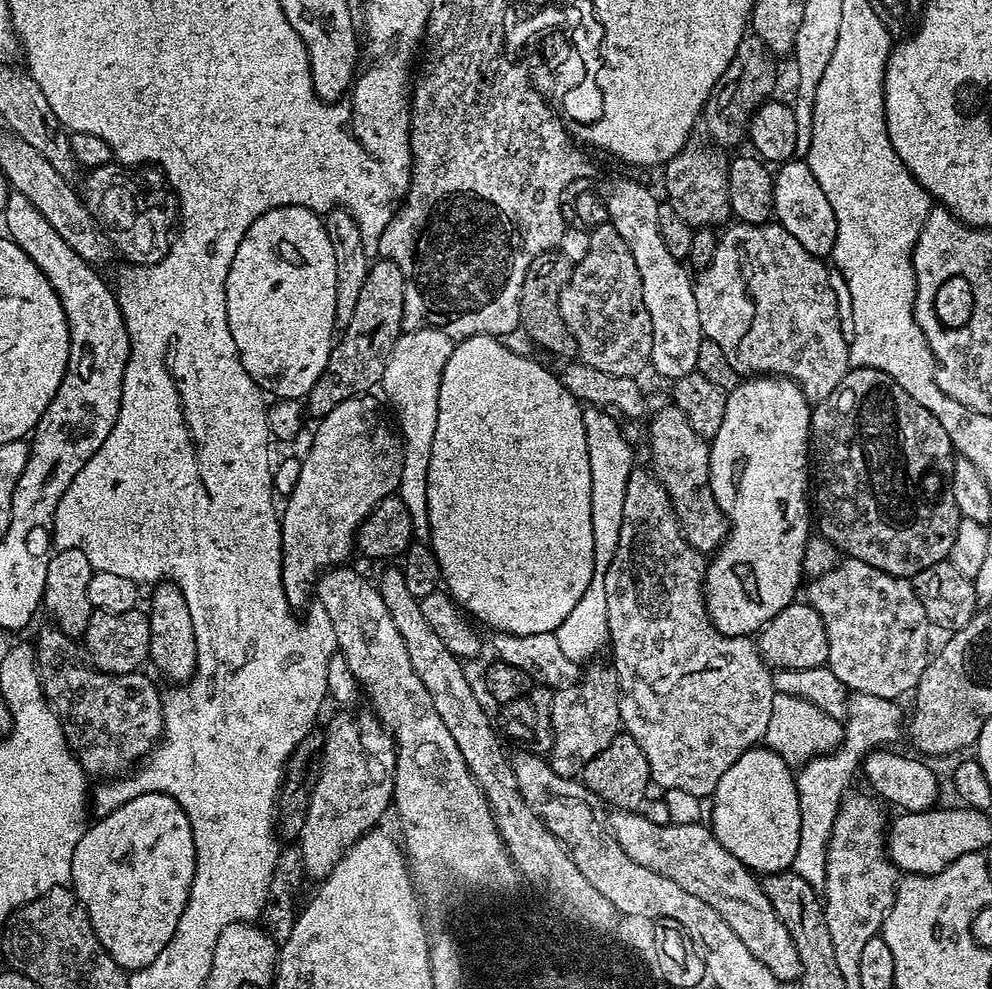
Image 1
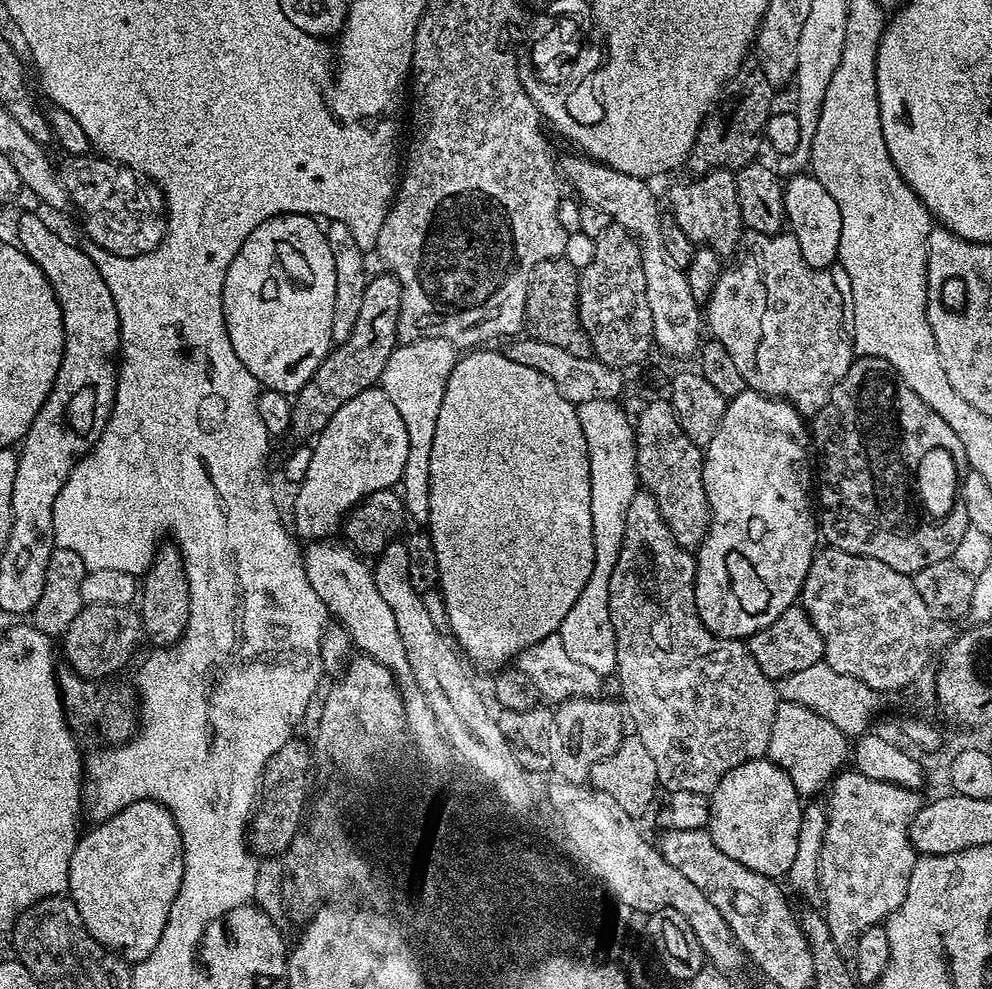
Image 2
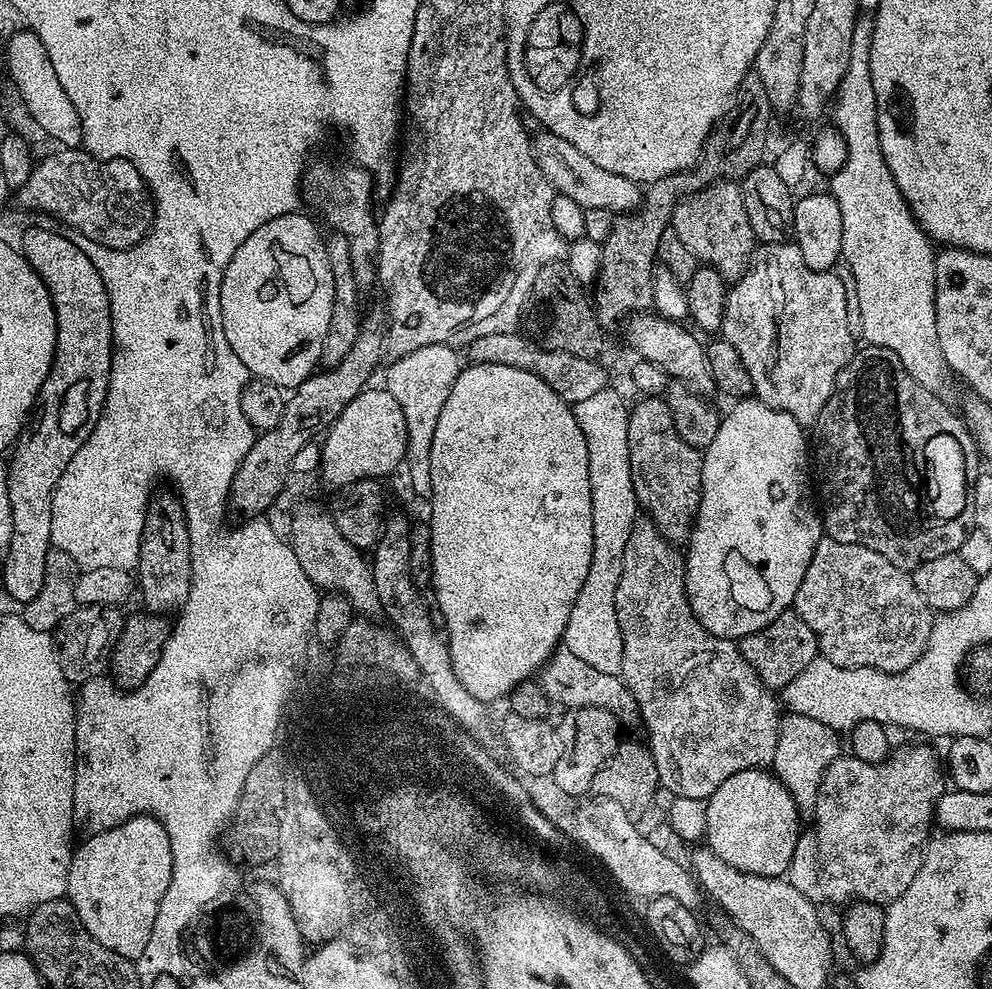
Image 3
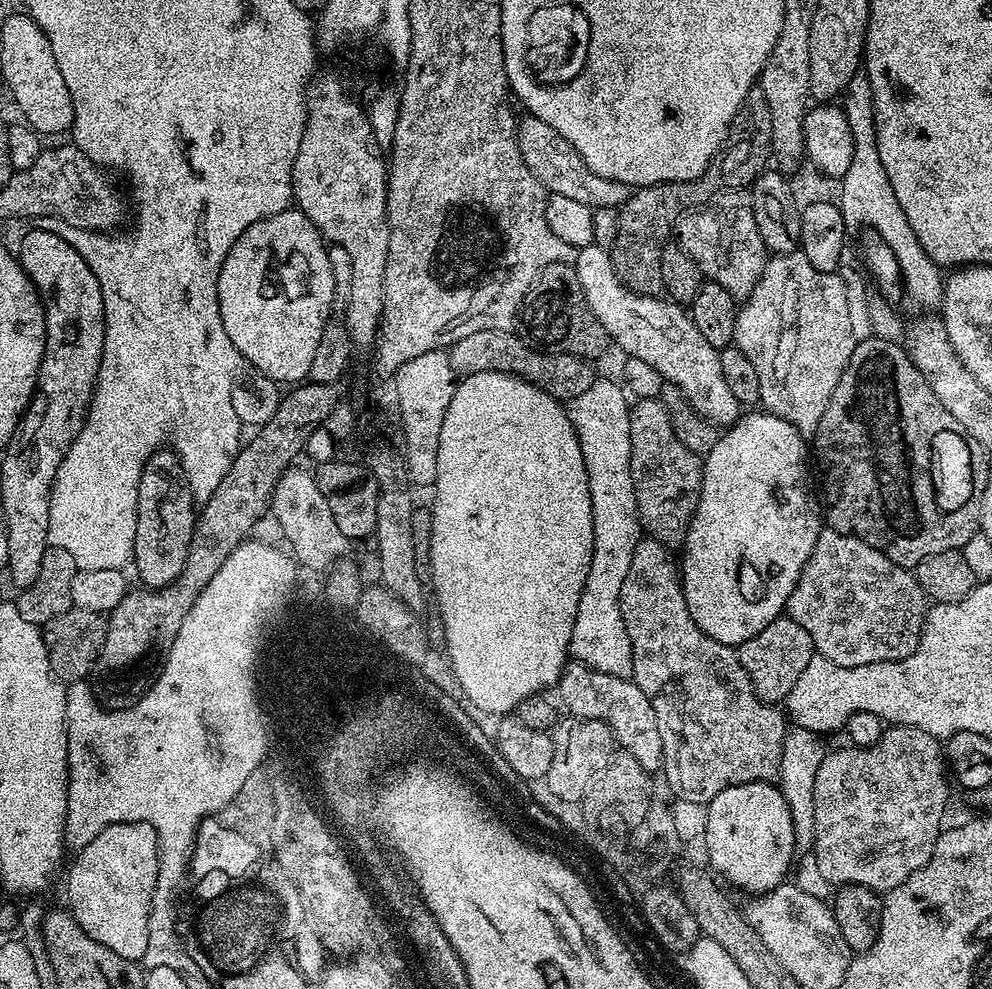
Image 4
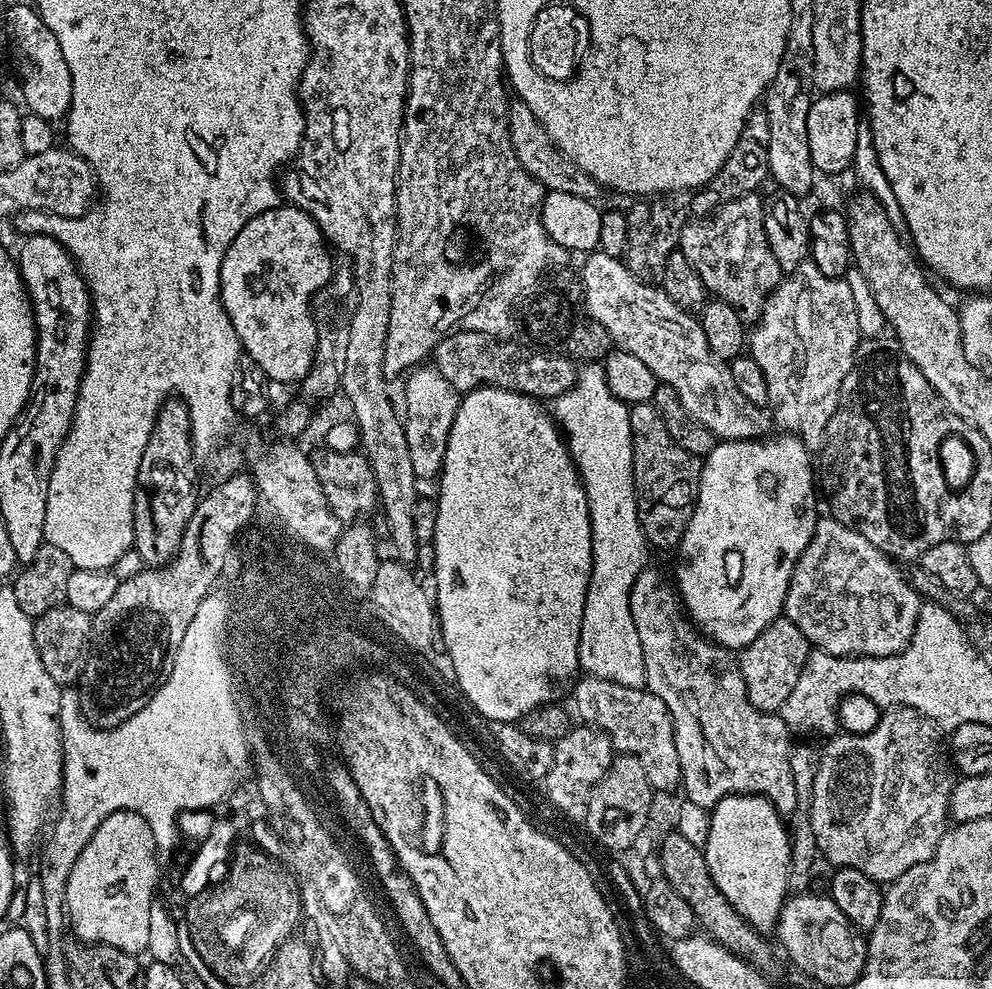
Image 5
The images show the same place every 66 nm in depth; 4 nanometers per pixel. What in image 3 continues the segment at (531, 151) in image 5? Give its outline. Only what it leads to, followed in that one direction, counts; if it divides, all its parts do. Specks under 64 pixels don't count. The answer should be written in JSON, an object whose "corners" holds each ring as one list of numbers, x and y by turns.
{"corners":[[540,130,531,137,532,156,536,160,538,170,550,182,553,193,572,198,581,208,597,208,610,210,613,214,627,214,640,206,642,199,641,185,635,184,630,178,622,178,622,174,614,174,611,170,602,170,595,162,590,162,582,150,570,146,553,132]]}

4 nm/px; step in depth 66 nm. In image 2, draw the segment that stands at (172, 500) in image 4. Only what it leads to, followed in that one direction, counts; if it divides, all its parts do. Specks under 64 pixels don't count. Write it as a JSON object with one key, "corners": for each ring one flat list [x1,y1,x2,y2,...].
{"corners":[[175,543,166,544,157,547,156,557,142,577,144,605,138,608,147,643,149,640,151,647,156,650,165,650,177,644,184,637,190,618,190,582,188,571,184,568,184,554]]}

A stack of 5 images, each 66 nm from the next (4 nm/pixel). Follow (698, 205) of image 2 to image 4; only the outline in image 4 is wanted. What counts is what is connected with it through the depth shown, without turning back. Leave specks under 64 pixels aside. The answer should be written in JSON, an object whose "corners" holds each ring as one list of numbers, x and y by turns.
{"corners":[[748,188,721,190,703,206,681,216,678,243,694,258,705,281,722,286,722,290,737,298,751,294,770,259,762,234,758,234,758,222,754,222,752,193]]}

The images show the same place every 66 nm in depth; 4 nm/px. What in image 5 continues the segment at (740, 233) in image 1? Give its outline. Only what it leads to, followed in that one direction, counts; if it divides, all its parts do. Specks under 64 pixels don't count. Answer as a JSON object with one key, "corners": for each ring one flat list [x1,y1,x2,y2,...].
{"corners":[[814,263,799,264,768,296,753,328,756,329,753,332,751,329,746,348,766,374,768,404,776,404,775,423,781,424,785,433,795,434,805,442,823,441,824,427,838,406,840,387,846,374,850,374,856,348,862,339,850,286,844,278,826,277]]}

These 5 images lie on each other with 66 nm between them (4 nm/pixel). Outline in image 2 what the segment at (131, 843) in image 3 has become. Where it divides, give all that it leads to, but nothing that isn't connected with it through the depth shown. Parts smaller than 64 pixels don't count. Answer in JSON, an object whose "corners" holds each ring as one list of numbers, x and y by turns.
{"corners":[[143,800,126,806,121,812,114,814,114,818,99,821,95,826,92,826,89,832,87,829,81,835,80,839,76,841,74,854,70,858,70,874,68,875,66,892,74,902,74,906,78,906,78,914,82,914,82,922,86,926,86,930,90,930,94,939,104,948,109,948,116,955,121,956,122,959,135,962,150,958,150,950,154,950,154,946,158,946,158,938,162,938,162,930,166,930,166,918,170,918,170,906,178,894,178,886,182,886,183,873,184,847,178,826,172,817,172,811,159,804,157,800]]}

